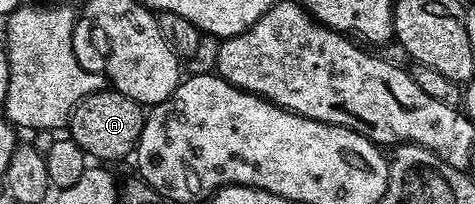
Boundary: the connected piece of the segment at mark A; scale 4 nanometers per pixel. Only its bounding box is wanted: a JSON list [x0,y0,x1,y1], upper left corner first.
[67,88,145,162]

